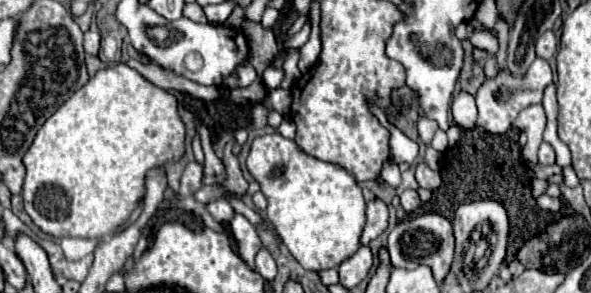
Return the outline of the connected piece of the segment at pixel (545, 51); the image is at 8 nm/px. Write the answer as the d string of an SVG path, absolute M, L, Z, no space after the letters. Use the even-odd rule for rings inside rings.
M546 31L544 35L540 35L540 39L536 41L536 55L542 59L550 59L556 55L558 49L558 41L554 37L552 31Z

